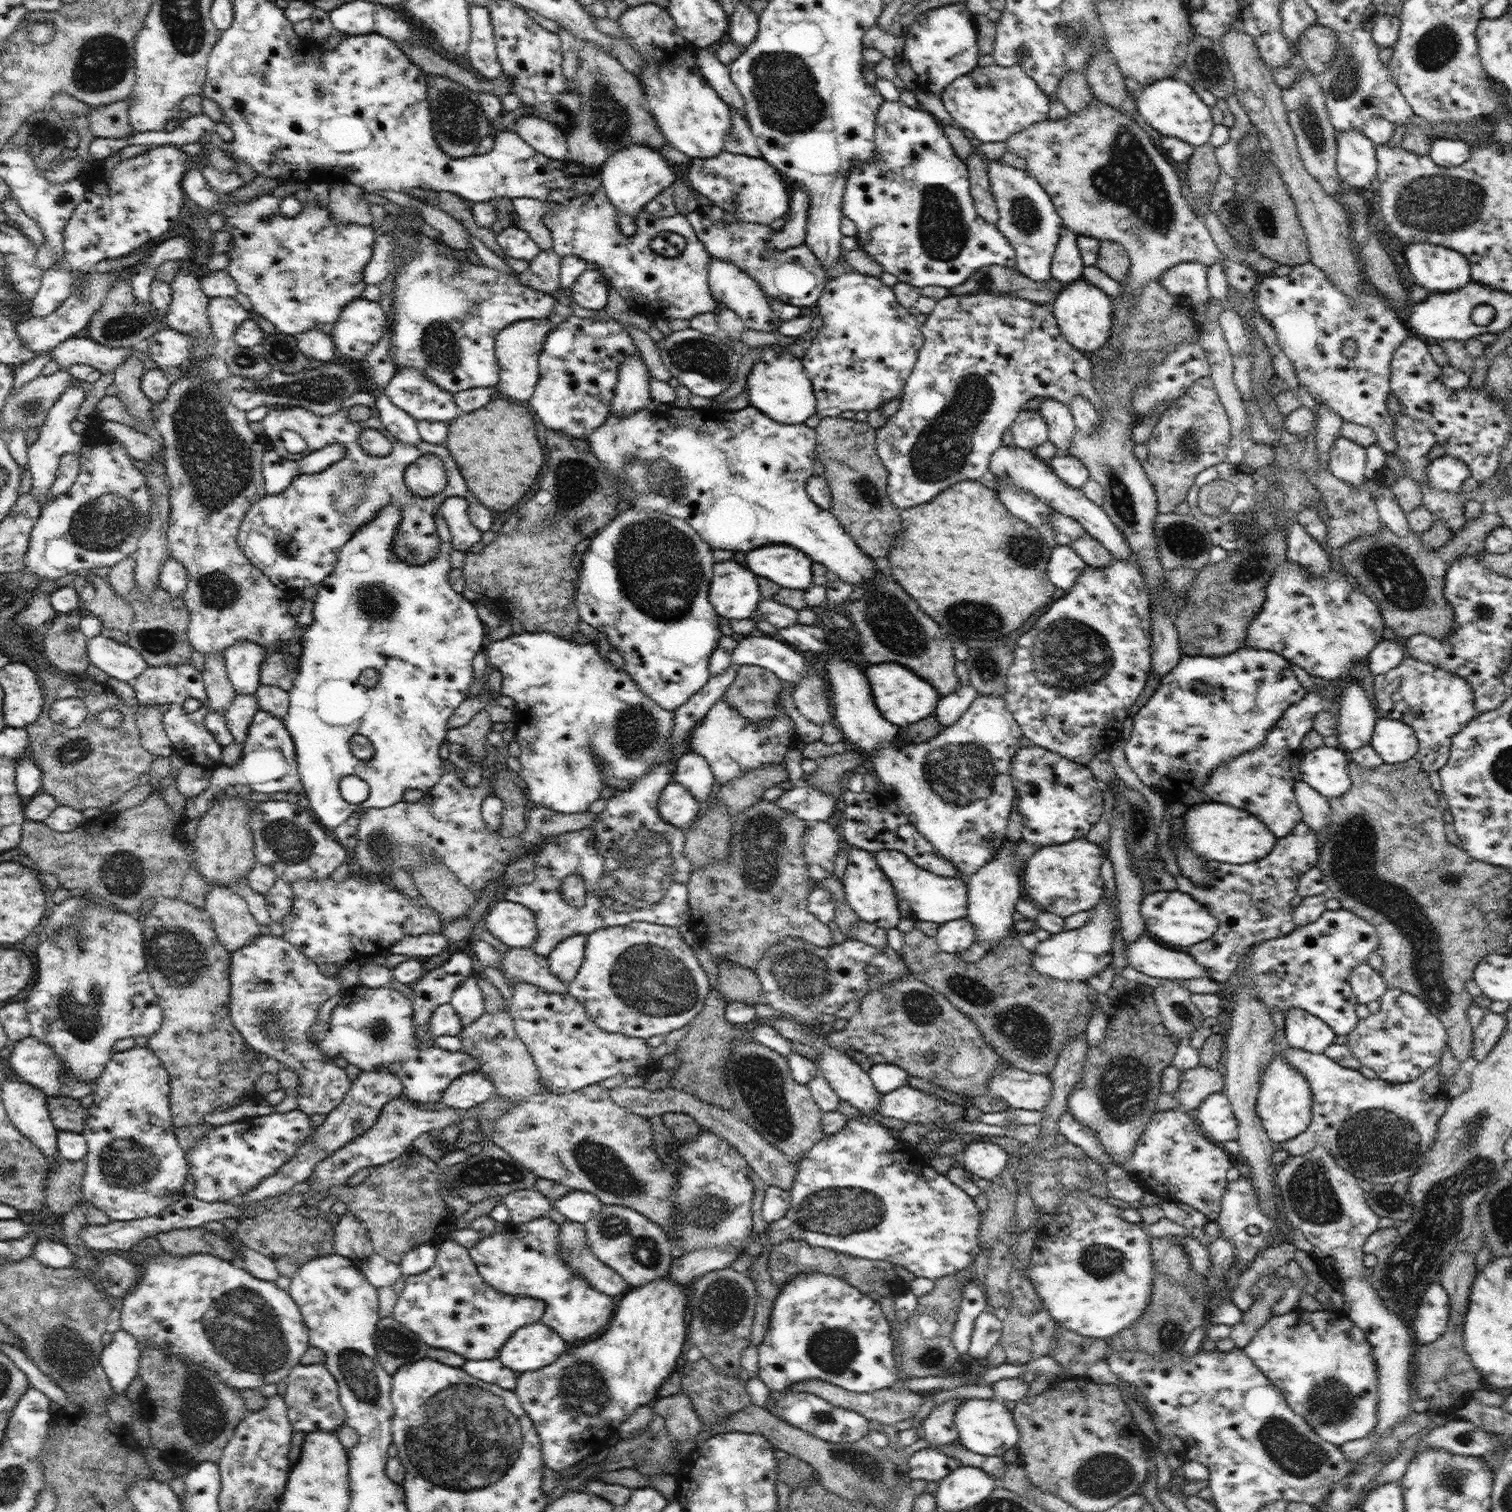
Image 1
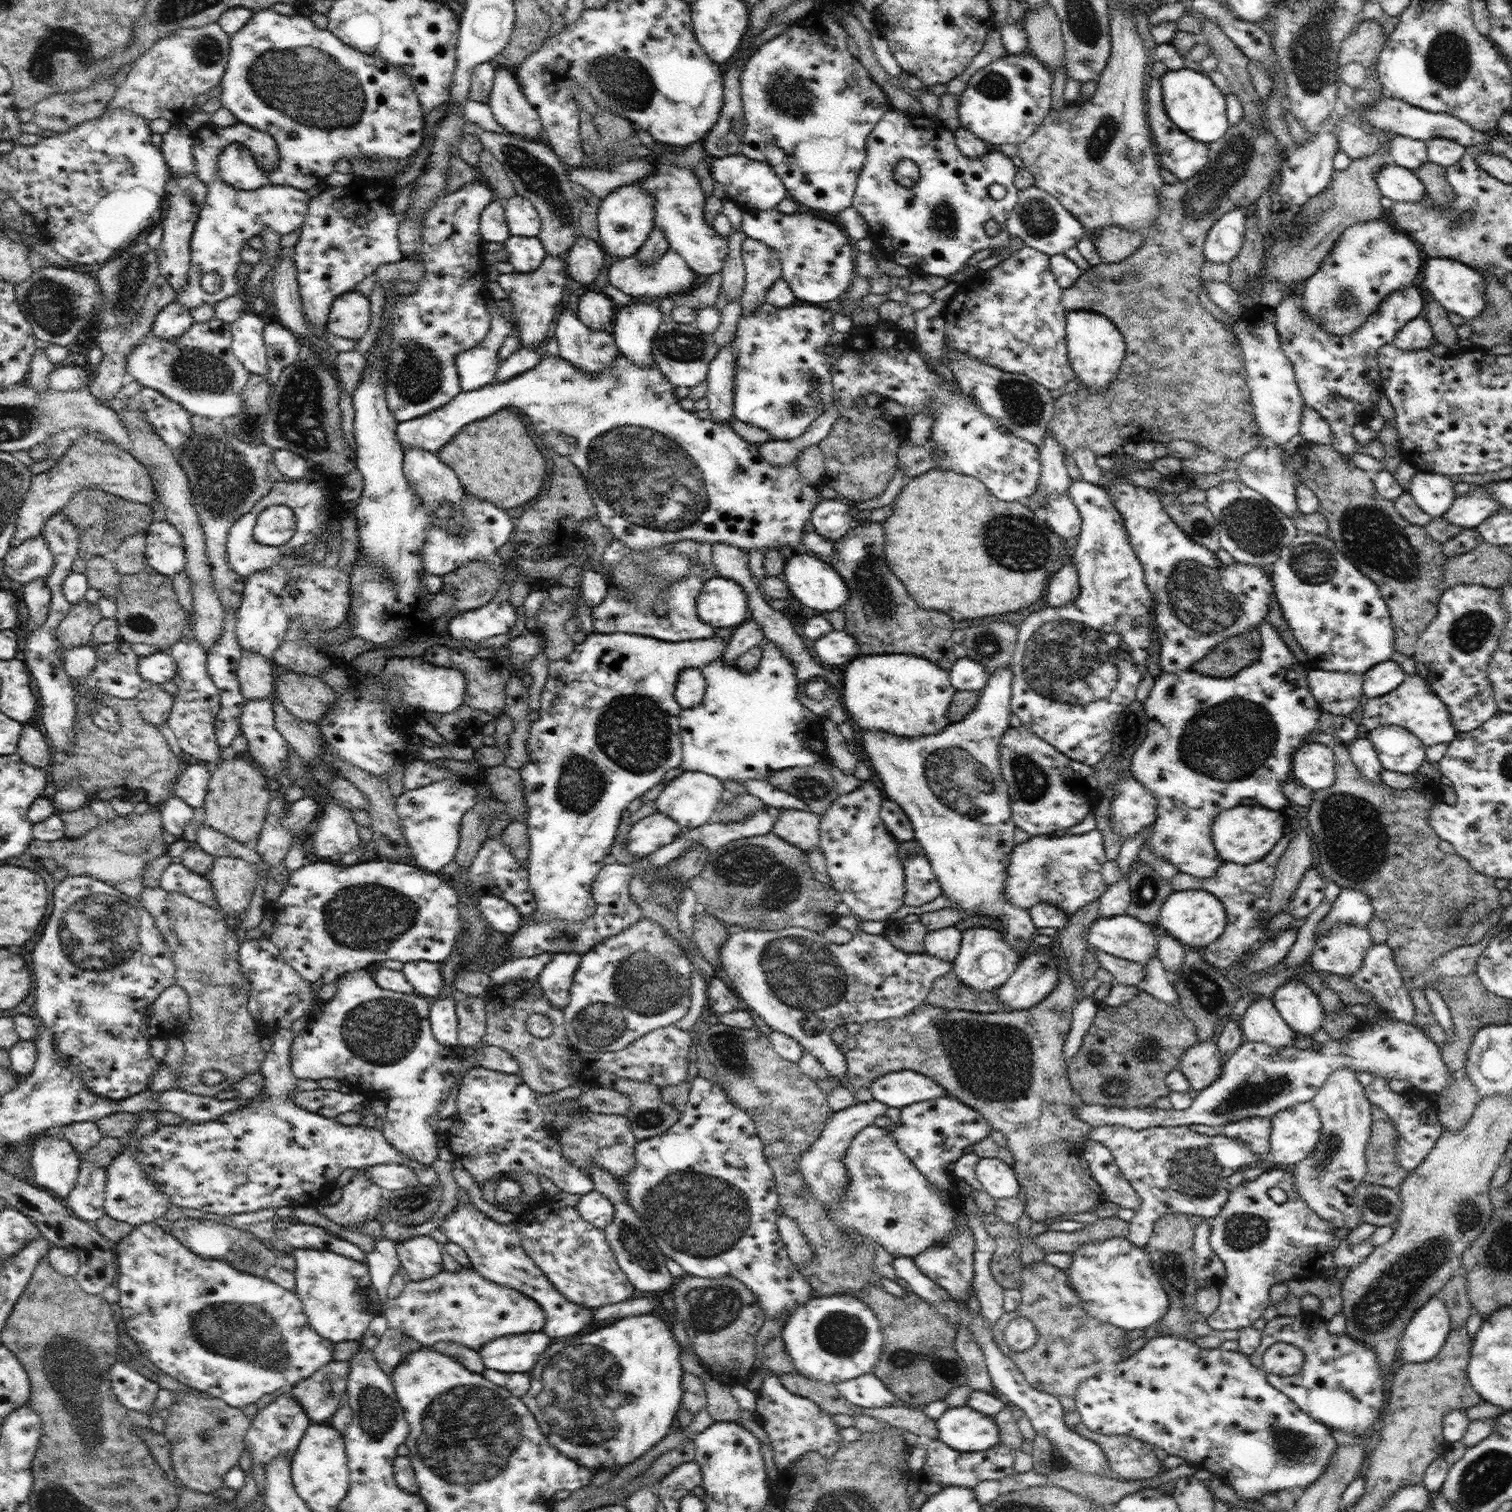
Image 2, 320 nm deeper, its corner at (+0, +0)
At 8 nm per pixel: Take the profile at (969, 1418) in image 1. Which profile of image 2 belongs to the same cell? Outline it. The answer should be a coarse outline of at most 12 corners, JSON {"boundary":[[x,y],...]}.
{"boundary":[[968,1405],[947,1408],[939,1439],[960,1452],[1000,1443],[991,1415]]}

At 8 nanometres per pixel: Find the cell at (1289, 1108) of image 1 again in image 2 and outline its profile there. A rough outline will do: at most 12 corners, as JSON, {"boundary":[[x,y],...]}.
{"boundary":[[1312,1102],[1270,1120],[1271,1164],[1298,1165],[1322,1124]]}

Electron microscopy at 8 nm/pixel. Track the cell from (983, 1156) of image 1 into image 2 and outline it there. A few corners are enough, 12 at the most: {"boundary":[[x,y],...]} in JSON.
{"boundary":[[981,1157],[974,1172],[994,1199],[1023,1191],[1013,1168]]}

